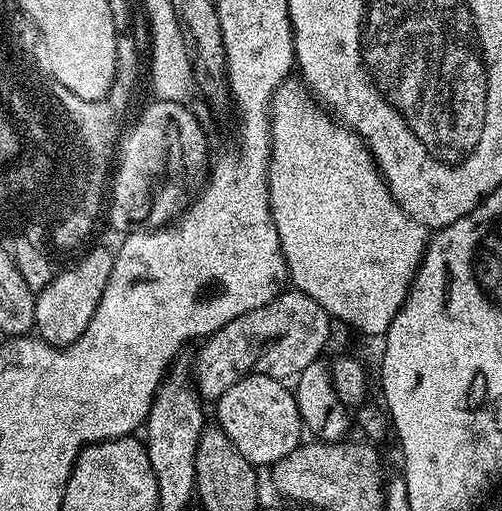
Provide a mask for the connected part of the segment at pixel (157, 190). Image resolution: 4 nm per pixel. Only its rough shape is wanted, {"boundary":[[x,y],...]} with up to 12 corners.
{"boundary":[[171,102],[119,136],[107,218],[120,234],[171,222]]}

